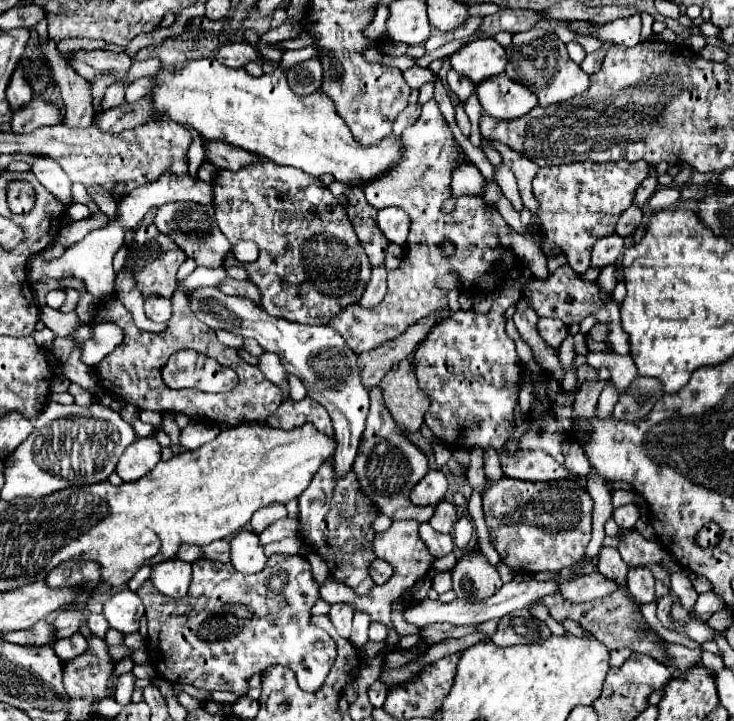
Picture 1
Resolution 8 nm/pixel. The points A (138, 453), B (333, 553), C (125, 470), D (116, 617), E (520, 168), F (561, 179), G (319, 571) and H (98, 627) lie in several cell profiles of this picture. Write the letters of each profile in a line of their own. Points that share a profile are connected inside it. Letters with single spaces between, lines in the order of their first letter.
A C
B
D
E
F
G
H

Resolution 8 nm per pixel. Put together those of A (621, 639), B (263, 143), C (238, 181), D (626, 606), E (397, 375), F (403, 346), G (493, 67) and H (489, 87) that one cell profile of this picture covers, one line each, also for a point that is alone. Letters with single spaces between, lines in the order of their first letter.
A D
B
C
E
F
G
H

